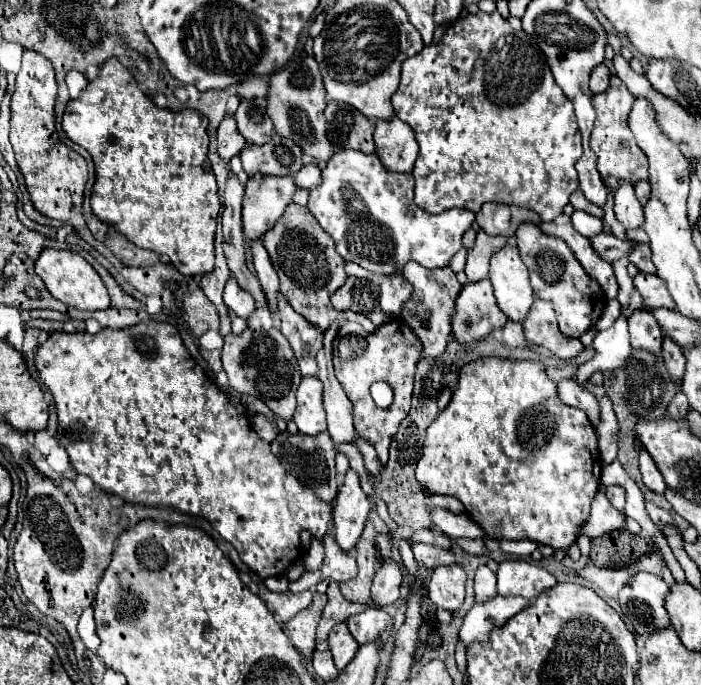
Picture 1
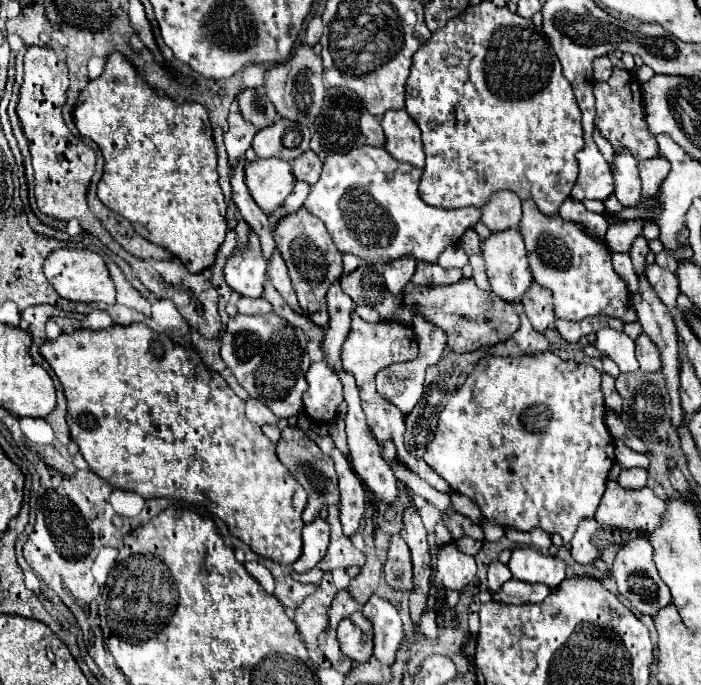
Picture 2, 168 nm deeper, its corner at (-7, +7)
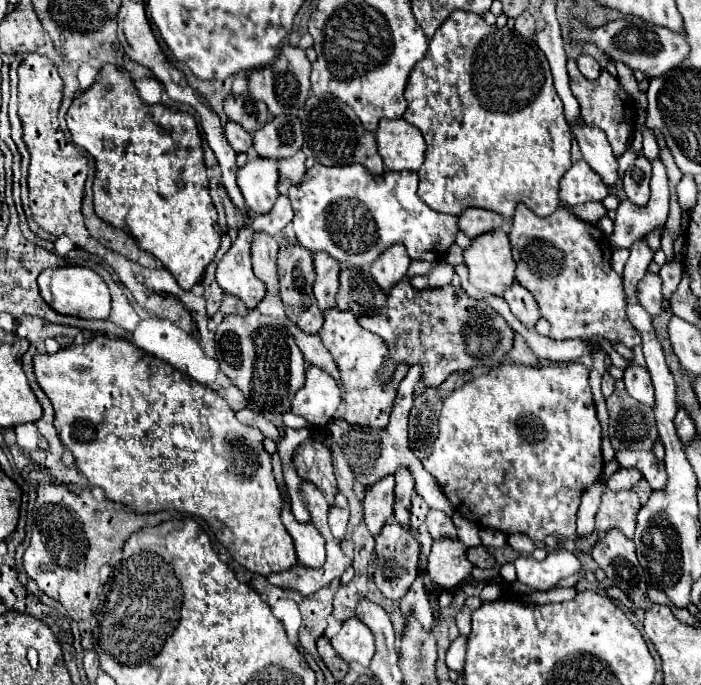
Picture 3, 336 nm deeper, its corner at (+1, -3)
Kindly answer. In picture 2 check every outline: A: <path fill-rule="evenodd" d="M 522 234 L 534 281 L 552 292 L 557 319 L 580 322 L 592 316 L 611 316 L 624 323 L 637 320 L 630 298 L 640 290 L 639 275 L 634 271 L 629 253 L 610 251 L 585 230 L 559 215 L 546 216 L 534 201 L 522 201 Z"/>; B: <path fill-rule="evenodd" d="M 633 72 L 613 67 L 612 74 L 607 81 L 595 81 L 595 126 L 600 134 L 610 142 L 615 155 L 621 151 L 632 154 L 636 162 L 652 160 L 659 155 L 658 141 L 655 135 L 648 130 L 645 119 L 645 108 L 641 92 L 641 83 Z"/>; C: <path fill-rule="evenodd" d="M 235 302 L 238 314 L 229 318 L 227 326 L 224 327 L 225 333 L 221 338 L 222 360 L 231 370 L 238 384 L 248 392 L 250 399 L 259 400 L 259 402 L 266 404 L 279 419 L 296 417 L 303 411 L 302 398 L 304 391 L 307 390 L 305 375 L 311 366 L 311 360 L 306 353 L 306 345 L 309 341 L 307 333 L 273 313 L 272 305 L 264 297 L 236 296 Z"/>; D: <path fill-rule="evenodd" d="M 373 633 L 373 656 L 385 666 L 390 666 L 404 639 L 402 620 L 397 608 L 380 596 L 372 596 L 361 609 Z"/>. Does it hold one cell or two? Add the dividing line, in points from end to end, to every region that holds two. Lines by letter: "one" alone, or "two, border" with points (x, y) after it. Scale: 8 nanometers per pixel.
A: two, border (611, 251), (610, 260), (612, 267), (625, 283), (630, 297)
B: one
C: two, border (238, 313), (254, 315), (272, 313)
D: one

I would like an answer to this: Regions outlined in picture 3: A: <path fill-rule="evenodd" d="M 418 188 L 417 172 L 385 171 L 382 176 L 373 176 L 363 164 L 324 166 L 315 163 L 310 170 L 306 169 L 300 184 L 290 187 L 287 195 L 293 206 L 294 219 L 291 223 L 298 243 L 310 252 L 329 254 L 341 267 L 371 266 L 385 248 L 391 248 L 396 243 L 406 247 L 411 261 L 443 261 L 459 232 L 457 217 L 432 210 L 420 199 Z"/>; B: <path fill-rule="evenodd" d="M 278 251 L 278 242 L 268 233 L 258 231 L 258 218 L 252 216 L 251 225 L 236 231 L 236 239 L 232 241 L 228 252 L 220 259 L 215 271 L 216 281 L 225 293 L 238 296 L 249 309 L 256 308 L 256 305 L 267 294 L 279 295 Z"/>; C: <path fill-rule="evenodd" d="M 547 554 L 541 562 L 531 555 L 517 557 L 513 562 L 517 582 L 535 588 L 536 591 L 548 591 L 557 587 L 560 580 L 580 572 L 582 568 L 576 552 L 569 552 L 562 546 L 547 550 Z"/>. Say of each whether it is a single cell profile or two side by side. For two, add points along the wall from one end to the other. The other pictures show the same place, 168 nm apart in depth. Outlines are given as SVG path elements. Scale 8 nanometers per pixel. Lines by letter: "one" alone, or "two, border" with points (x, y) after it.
A: one
B: two, border (257, 230), (255, 229), (252, 232), (250, 260), (252, 271), (263, 282), (267, 293)
C: one

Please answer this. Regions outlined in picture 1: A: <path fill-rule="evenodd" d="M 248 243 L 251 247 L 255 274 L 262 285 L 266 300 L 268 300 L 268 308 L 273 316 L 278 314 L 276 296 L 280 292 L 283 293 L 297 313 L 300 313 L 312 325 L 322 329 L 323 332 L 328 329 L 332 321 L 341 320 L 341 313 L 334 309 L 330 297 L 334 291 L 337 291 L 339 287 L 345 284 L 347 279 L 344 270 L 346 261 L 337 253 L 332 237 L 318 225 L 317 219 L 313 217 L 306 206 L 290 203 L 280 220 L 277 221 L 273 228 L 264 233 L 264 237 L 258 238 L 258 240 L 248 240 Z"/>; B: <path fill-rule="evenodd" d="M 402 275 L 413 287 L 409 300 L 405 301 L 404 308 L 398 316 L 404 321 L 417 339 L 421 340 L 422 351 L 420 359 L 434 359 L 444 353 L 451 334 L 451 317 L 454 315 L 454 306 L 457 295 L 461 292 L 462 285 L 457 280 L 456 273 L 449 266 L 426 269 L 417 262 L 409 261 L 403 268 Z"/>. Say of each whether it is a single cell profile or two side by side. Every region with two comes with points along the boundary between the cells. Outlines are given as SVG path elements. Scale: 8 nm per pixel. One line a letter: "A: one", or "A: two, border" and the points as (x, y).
A: two, border (262, 238), (261, 243), (276, 273), (280, 291)
B: one

